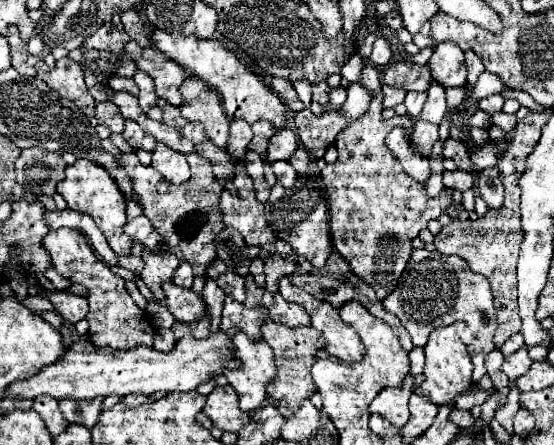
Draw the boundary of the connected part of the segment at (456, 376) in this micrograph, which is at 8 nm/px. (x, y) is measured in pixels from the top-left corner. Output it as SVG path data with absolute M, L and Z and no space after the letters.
M457 322L445 328L437 328L431 332L429 342L425 344L425 368L423 368L423 384L415 388L415 392L427 396L433 404L441 406L441 404L451 404L461 392L465 392L473 382L471 382L471 372L473 372L473 362L467 354L467 348L461 340L461 332L465 330L465 324Z

